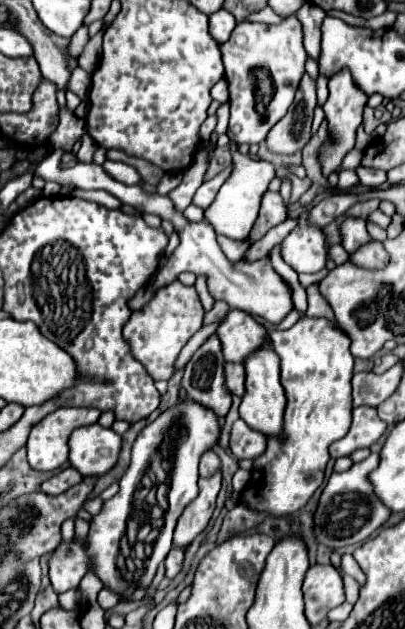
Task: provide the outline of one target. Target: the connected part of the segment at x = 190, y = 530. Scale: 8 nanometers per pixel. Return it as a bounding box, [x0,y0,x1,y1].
[174,469,222,549]

